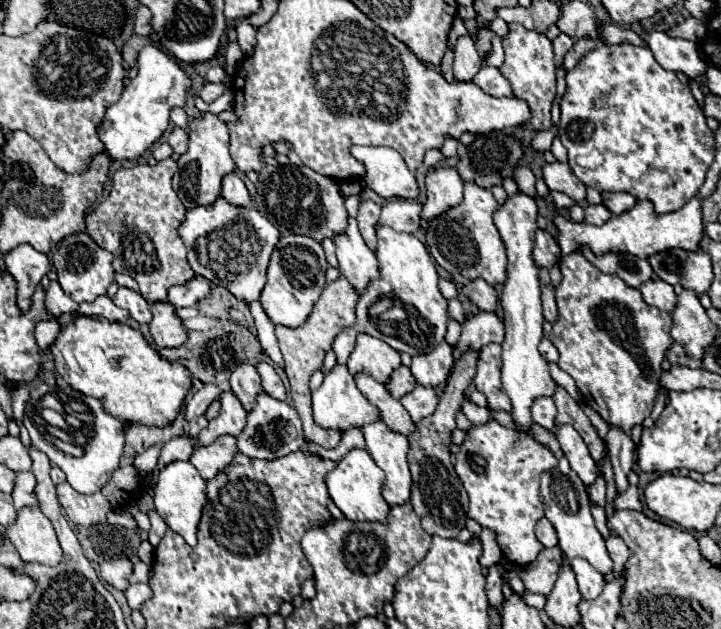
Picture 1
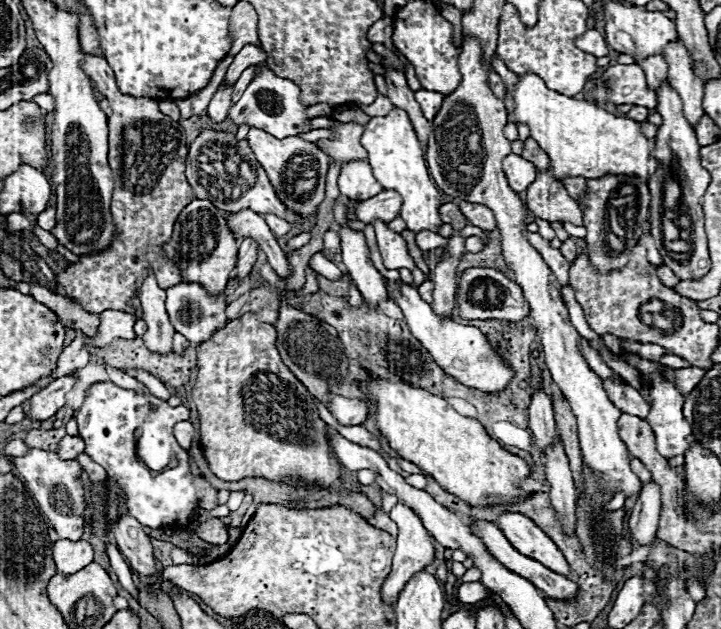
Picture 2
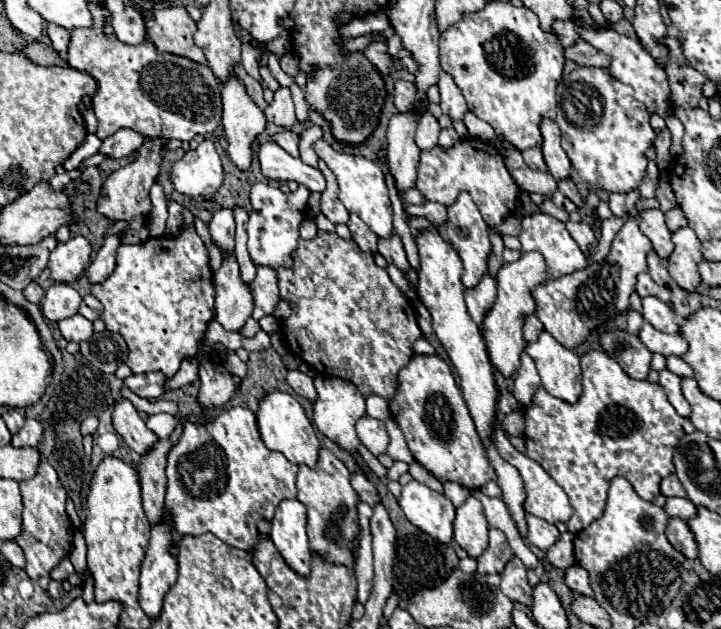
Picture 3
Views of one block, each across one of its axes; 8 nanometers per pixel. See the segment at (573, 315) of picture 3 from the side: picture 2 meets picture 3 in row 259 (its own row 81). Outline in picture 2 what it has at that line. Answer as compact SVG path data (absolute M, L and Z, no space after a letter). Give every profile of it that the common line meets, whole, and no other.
M614 64L600 76L604 82L590 90L596 102L636 104L648 110L656 108L656 92L646 84L644 72L638 64Z

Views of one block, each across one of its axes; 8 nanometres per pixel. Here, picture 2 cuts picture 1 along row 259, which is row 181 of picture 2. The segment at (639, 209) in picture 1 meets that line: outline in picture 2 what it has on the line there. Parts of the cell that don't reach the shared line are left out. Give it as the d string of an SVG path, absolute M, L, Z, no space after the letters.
M526 74L514 88L516 108L508 116L510 122L524 122L530 126L530 136L550 156L550 166L558 180L564 178L602 178L606 174L636 176L648 182L658 170L660 162L652 158L654 140L642 134L638 122L614 116L590 100L576 100L546 88L544 80Z

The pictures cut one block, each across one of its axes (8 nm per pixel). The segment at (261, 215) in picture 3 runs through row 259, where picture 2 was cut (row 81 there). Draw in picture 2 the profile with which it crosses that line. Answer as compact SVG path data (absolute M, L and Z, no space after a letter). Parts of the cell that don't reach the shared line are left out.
M262 66L262 72L258 72L252 82L248 84L248 88L244 90L242 98L230 108L228 118L236 124L248 124L252 128L262 128L268 134L272 134L274 138L286 138L286 136L294 136L294 134L304 134L308 132L308 124L310 118L306 116L306 106L300 102L300 88L286 80L286 78L278 78L270 68Z

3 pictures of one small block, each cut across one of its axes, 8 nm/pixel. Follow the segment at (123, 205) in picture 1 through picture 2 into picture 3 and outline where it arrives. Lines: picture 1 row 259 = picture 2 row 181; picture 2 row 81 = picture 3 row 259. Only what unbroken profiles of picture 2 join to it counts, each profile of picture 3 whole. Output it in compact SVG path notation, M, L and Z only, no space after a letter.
M106 236L102 248L96 252L94 260L88 264L88 268L84 270L84 278L90 284L100 284L102 280L106 280L114 266L116 266L116 248L120 244L118 236Z

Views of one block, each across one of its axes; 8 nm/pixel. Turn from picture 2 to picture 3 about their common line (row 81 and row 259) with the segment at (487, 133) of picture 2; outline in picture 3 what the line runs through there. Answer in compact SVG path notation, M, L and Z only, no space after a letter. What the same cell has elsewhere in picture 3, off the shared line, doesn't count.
M462 192L458 196L458 200L448 208L448 224L438 226L438 230L440 230L442 238L448 240L456 248L458 256L464 262L462 284L466 288L476 286L480 282L480 278L486 274L486 270L488 270L486 262L488 262L488 254L490 254L492 246L490 246L490 240L488 240L488 226L482 220L482 216L480 216L480 212L478 212L478 208L476 208L476 204L474 204L474 200L470 198L468 192Z

